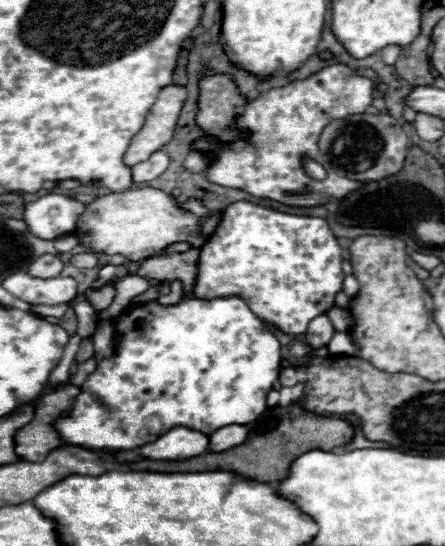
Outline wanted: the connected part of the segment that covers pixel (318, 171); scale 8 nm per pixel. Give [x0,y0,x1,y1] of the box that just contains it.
[303,156,325,180]

